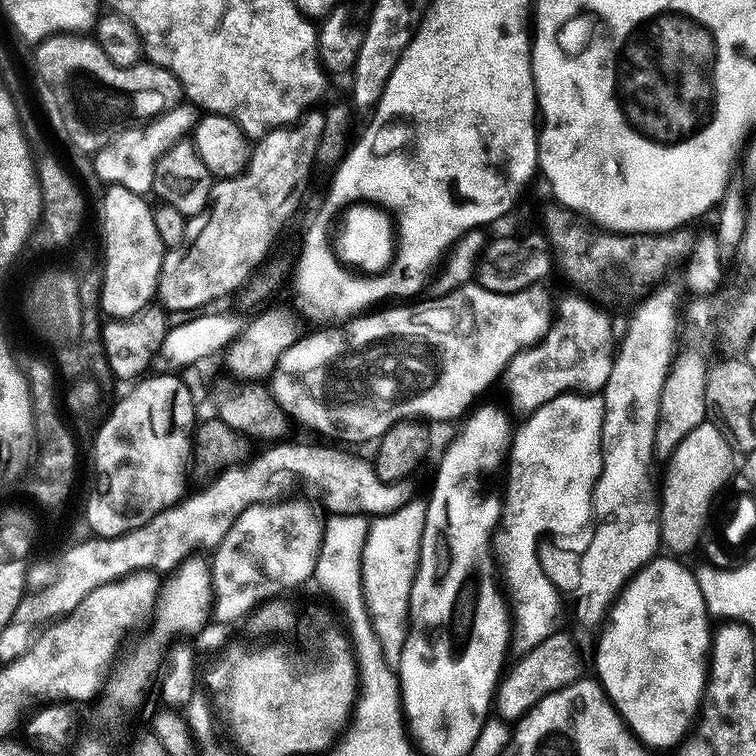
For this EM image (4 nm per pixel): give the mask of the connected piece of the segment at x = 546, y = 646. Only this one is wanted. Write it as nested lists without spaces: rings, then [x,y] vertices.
[[[553,631],[552,635],[538,642],[538,646],[523,653],[519,657],[521,660],[503,673],[494,697],[494,712],[499,719],[505,722],[521,720],[533,706],[542,702],[542,698],[546,698],[549,692],[557,692],[577,679],[576,660],[572,657],[572,642],[566,633],[560,631]]]

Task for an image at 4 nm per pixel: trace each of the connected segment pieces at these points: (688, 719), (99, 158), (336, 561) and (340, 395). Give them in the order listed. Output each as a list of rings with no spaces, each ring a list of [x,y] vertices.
[[[668,554],[657,555],[656,559],[646,565],[638,575],[632,577],[631,582],[625,586],[624,591],[612,605],[611,612],[606,617],[606,623],[603,625],[604,633],[600,636],[600,641],[596,644],[596,673],[595,679],[604,690],[606,699],[616,708],[624,723],[628,725],[628,731],[648,750],[654,748],[672,748],[688,731],[693,731],[698,717],[702,712],[702,705],[706,700],[706,689],[710,675],[710,653],[712,650],[712,637],[714,635],[713,625],[710,623],[708,614],[708,604],[702,598],[700,581],[695,571],[691,572],[684,564],[679,564],[679,559],[673,558]]]
[[[181,102],[166,110],[160,116],[141,123],[139,126],[128,126],[125,132],[117,131],[109,144],[104,144],[91,157],[92,168],[104,186],[117,184],[126,190],[134,190],[141,194],[152,192],[154,166],[170,146],[185,139],[196,127],[198,109],[191,102]]]
[[[329,515],[323,525],[320,552],[317,554],[314,580],[324,587],[325,594],[348,615],[346,631],[349,637],[355,632],[364,632],[364,628],[372,625],[372,620],[364,620],[368,607],[364,601],[364,587],[362,586],[362,552],[366,546],[368,525],[369,521],[363,515]]]
[[[479,282],[463,284],[461,288],[455,288],[453,292],[433,295],[433,300],[417,299],[415,302],[406,302],[402,308],[390,308],[386,312],[371,311],[369,314],[358,316],[347,325],[348,333],[345,336],[331,336],[328,332],[320,332],[317,336],[301,335],[292,345],[284,351],[282,358],[270,373],[270,393],[276,400],[280,409],[289,421],[301,424],[320,436],[329,436],[329,441],[344,444],[368,444],[379,441],[392,427],[409,418],[424,418],[429,416],[432,420],[456,420],[459,421],[477,403],[476,396],[480,396],[488,386],[500,375],[505,373],[507,366],[519,352],[529,348],[531,344],[539,342],[544,336],[550,323],[550,308],[547,308],[536,296],[531,296],[531,291],[525,290],[514,294],[494,294],[483,288]]]

